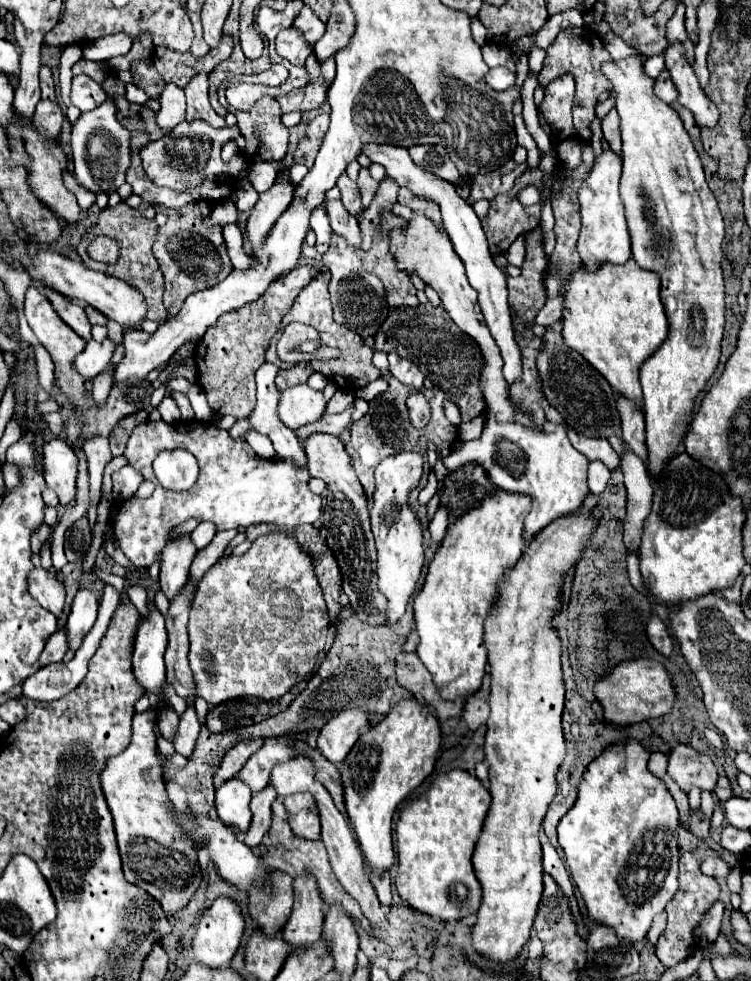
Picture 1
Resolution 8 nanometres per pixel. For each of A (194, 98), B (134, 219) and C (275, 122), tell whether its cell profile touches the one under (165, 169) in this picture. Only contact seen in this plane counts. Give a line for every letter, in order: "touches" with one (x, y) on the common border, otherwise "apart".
A: touches (206, 122)
B: apart
C: touches (245, 159)

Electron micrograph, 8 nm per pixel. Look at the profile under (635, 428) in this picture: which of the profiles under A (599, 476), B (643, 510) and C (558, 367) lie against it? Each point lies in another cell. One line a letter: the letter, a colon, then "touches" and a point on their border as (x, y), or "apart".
A: apart
B: touches (636, 455)
C: touches (619, 415)

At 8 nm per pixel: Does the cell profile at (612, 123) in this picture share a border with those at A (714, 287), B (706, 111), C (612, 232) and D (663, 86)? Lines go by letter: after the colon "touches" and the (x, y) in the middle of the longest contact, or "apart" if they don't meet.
A: touches (620, 131)
B: apart
C: touches (614, 153)
D: apart

